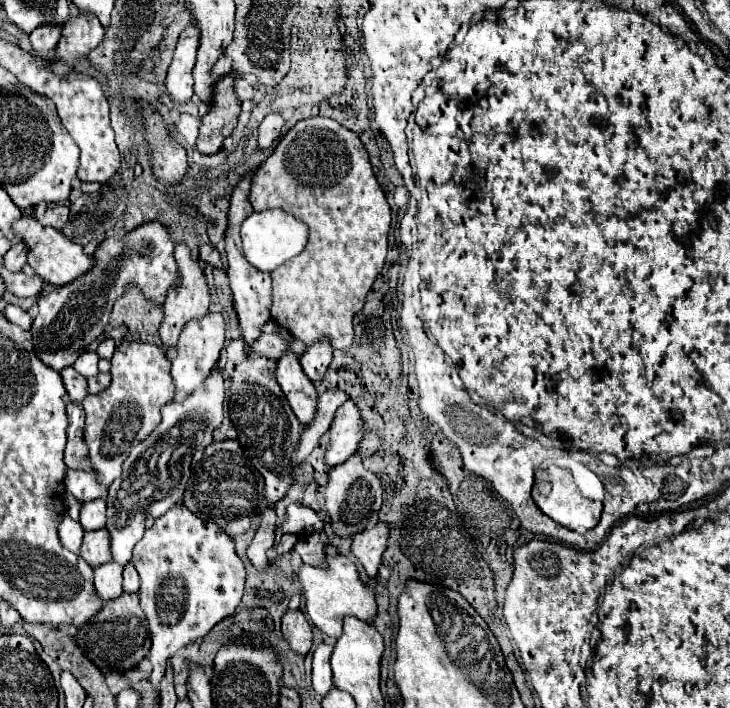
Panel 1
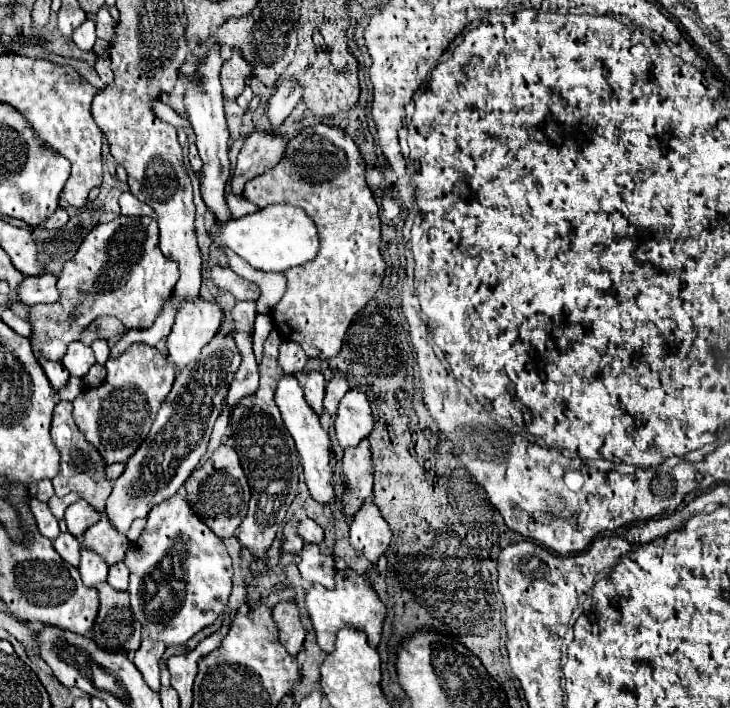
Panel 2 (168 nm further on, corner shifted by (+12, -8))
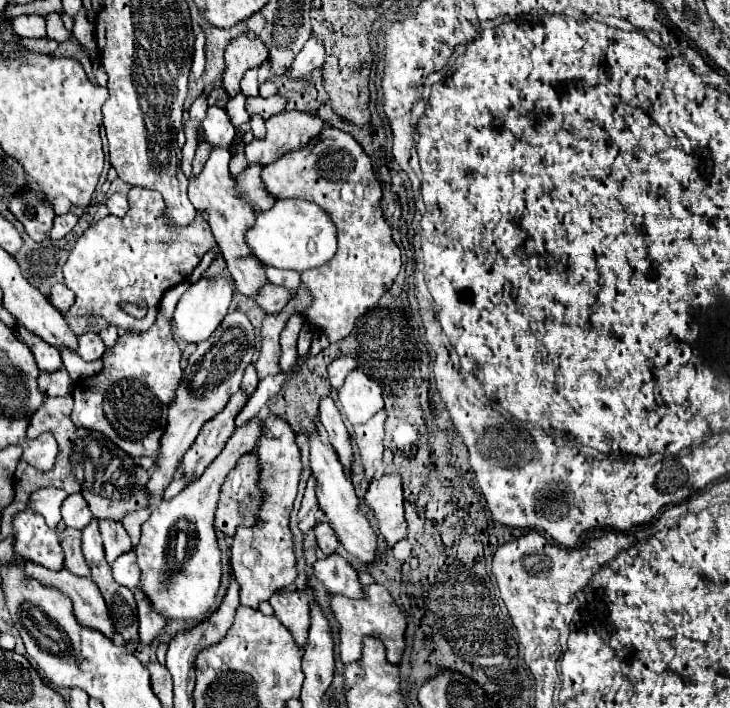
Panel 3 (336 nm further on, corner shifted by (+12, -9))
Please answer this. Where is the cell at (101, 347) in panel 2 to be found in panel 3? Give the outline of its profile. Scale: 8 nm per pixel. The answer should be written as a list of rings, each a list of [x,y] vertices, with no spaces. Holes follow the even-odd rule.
[[[108,325],[106,329],[102,329],[100,331],[100,339],[104,341],[104,345],[106,345],[106,349],[110,349],[110,347],[114,347],[114,343],[118,341],[118,335],[116,335],[116,327],[114,325]]]

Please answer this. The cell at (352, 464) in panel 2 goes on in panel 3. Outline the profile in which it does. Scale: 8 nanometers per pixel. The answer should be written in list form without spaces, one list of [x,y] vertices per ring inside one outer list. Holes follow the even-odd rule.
[[[380,411],[368,423],[354,427],[354,443],[356,443],[358,453],[360,453],[360,461],[362,461],[362,467],[364,467],[366,481],[374,479],[376,463],[380,463],[380,459],[382,459],[384,419],[386,419],[386,413]]]

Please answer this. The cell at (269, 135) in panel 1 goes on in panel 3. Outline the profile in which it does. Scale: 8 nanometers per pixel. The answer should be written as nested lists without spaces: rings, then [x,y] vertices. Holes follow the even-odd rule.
[[[310,37],[298,57],[294,59],[292,67],[288,69],[288,75],[292,81],[306,81],[314,69],[318,69],[324,63],[324,47],[320,41]]]

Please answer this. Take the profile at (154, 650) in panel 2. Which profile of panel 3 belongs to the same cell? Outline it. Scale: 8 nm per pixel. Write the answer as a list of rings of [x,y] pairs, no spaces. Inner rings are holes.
[[[140,589],[134,591],[134,597],[136,597],[136,603],[138,603],[140,643],[150,645],[150,643],[154,643],[158,639],[158,635],[166,627],[166,621],[158,613],[152,613],[152,605],[148,605],[148,601],[144,601],[144,593],[140,593]]]

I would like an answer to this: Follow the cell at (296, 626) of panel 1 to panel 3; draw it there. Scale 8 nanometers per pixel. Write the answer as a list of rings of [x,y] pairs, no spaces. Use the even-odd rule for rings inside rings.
[[[282,591],[270,597],[270,605],[280,623],[286,625],[298,647],[306,645],[310,627],[310,599],[300,591]]]

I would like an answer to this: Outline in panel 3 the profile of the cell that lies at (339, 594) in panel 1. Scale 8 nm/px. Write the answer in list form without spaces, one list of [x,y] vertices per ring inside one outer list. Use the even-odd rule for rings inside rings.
[[[372,583],[364,587],[362,599],[350,599],[342,595],[330,595],[330,609],[334,613],[334,619],[340,625],[340,659],[342,663],[350,663],[360,657],[360,641],[364,635],[378,637],[386,647],[386,657],[390,663],[400,661],[400,653],[404,651],[404,615],[396,607],[392,595],[378,583]]]

